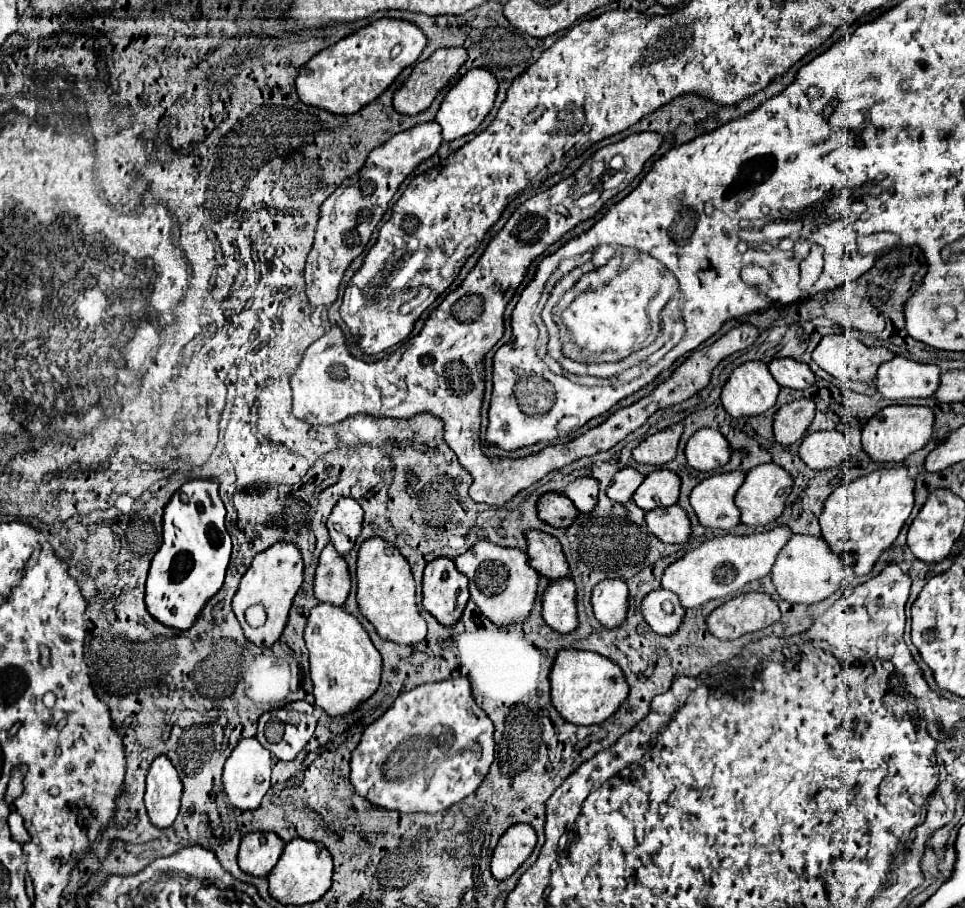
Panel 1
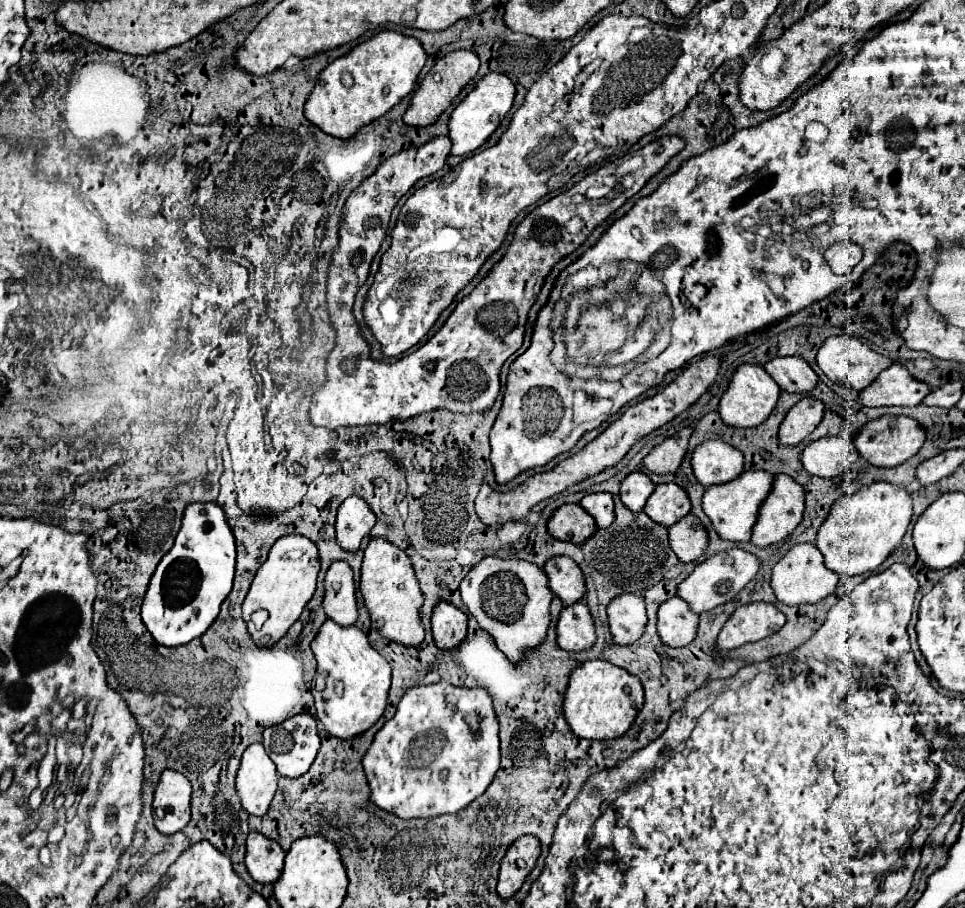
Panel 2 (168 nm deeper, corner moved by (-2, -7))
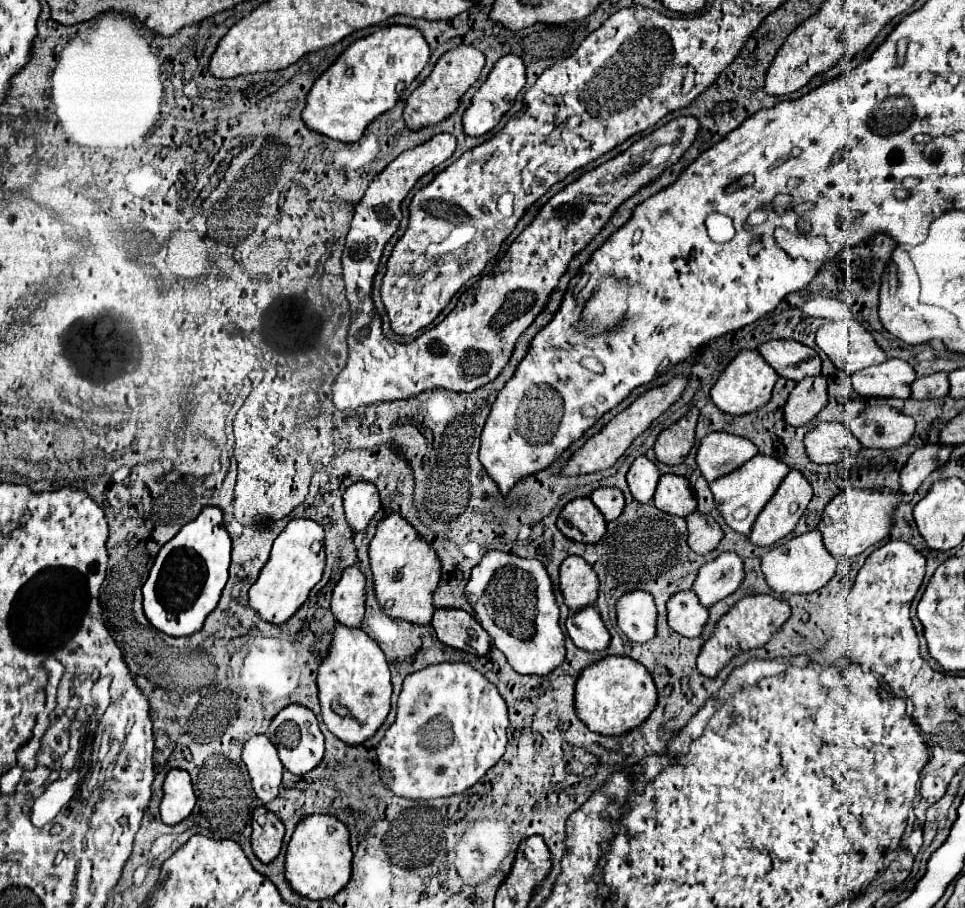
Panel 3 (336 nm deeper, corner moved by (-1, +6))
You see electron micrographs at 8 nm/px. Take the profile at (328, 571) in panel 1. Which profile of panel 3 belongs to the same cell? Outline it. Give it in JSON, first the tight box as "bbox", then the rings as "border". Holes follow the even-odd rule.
{"bbox":[330,565,366,627],"border":[[[356,565],[344,569],[344,575],[340,577],[340,583],[336,583],[330,601],[332,613],[340,623],[348,627],[360,627],[360,621],[364,617],[364,601],[366,601],[364,585],[366,579]]]}

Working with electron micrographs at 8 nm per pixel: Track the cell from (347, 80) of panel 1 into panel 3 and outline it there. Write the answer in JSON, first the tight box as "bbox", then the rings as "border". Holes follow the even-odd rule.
{"bbox":[302,25,430,143],"border":[[[390,25],[380,27],[376,33],[354,41],[312,85],[306,107],[302,111],[304,123],[342,143],[354,143],[362,137],[364,129],[378,115],[388,111],[406,85],[424,69],[430,59],[430,47],[416,27]],[[352,67],[352,75],[346,77],[346,69]]]}

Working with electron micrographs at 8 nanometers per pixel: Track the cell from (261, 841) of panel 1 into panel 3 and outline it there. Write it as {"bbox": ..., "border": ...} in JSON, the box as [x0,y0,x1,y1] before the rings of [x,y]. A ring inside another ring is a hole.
{"bbox":[252,807,284,863],"border":[[[264,807],[254,809],[252,849],[262,863],[270,863],[276,859],[282,847],[282,837],[284,837],[284,825],[280,823],[280,819]]]}

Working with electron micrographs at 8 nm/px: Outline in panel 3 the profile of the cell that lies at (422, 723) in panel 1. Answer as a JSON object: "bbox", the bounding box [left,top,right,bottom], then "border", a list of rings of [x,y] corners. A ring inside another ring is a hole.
{"bbox":[376,663,508,799],"border":[[[464,663],[428,665],[404,679],[396,721],[376,747],[380,779],[404,799],[450,797],[478,783],[504,755],[508,707],[498,689]]]}

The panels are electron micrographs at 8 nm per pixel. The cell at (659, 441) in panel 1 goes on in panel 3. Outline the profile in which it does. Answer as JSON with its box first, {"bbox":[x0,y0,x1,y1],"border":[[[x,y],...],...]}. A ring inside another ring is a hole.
{"bbox":[654,409,698,465],"border":[[[698,409],[690,411],[690,417],[682,417],[668,429],[664,429],[654,445],[656,459],[666,465],[678,465],[684,463],[686,455],[690,453],[694,445],[694,429],[696,429]]]}

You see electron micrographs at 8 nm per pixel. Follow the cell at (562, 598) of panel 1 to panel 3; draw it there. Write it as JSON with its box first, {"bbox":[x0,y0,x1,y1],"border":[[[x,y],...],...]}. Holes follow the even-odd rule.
{"bbox":[566,607,610,651],"border":[[[584,607],[570,615],[566,619],[566,631],[572,643],[584,651],[602,651],[610,643],[610,633],[596,607]]]}

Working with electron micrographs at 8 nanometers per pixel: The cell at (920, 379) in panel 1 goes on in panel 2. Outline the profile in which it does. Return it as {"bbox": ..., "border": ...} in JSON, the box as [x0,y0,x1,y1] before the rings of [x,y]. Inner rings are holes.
{"bbox":[859,364,931,406],"border":[[[891,364],[877,380],[859,392],[859,400],[865,406],[917,406],[929,392],[931,388],[909,376],[907,368]]]}

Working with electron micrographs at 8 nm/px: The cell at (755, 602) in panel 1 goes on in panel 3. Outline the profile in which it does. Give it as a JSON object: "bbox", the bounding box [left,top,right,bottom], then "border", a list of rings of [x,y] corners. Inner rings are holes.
{"bbox":[698,595,790,677],"border":[[[772,595],[742,597],[740,601],[736,601],[736,605],[732,605],[732,609],[726,615],[722,615],[722,619],[716,623],[716,631],[700,649],[698,671],[704,673],[706,677],[714,677],[736,653],[764,645],[788,617],[790,605],[782,599],[776,599]]]}

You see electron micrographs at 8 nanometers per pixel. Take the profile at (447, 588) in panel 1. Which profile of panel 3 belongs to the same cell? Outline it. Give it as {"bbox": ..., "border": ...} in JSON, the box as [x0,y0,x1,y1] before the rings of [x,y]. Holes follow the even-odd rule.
{"bbox":[432,607,490,655],"border":[[[440,607],[434,613],[432,627],[442,643],[454,649],[462,649],[474,655],[486,655],[490,637],[482,625],[462,609]]]}

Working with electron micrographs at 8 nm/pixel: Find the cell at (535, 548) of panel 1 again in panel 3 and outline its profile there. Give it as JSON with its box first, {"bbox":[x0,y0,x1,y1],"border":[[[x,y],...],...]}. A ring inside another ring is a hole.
{"bbox":[560,555,598,611],"border":[[[570,555],[560,565],[560,589],[566,605],[578,611],[594,605],[598,595],[598,577],[592,567],[578,555]]]}

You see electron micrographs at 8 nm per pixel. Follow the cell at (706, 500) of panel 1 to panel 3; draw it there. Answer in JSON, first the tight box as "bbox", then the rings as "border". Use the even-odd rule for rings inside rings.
{"bbox":[710,455,790,535],"border":[[[756,455],[752,457],[748,463],[744,463],[742,467],[738,467],[736,471],[722,475],[720,479],[710,483],[710,491],[714,495],[714,503],[716,509],[722,513],[724,521],[738,533],[748,535],[758,513],[762,511],[762,507],[770,501],[770,497],[774,495],[774,491],[778,489],[780,481],[786,477],[786,473],[790,471],[790,467],[774,457],[768,455]]]}

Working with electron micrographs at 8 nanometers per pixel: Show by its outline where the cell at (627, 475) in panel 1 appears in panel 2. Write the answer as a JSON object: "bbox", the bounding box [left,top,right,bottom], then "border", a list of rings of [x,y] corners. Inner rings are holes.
{"bbox":[621,472,655,512],"border":[[[631,472],[623,482],[621,482],[621,502],[633,510],[639,512],[643,510],[647,498],[653,494],[655,484],[649,480],[645,472]]]}

